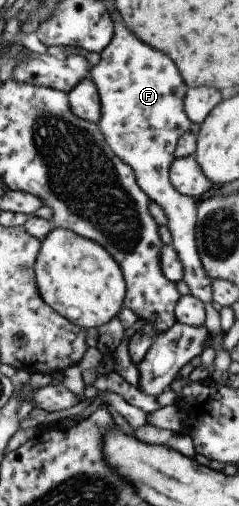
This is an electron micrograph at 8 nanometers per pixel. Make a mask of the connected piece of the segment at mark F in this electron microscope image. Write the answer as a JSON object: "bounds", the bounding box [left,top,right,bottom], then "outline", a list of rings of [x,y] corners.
{"bounds":[88,22,212,304],"outline":[[[123,22],[113,23],[112,38],[98,55],[99,61],[88,72],[88,77],[98,86],[100,118],[97,126],[112,152],[133,170],[138,188],[164,212],[167,220],[166,226],[171,234],[171,247],[180,259],[183,268],[182,281],[190,290],[190,295],[199,298],[203,304],[212,302],[211,280],[202,268],[195,245],[195,210],[198,202],[194,197],[187,197],[176,192],[169,181],[169,166],[175,159],[173,150],[176,141],[181,134],[188,131],[190,123],[183,107],[187,86],[178,74],[176,66],[172,64],[172,60],[160,51],[153,50],[151,46],[140,42],[132,33],[128,32]]]}

